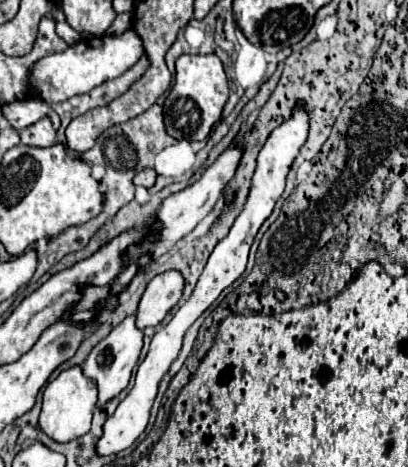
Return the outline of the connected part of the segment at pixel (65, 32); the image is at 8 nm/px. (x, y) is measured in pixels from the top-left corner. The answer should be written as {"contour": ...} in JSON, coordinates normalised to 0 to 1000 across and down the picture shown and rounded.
{"contour":[[[140,47],[137,69],[167,96],[179,96],[199,86],[196,71],[176,62],[164,47]]]}

